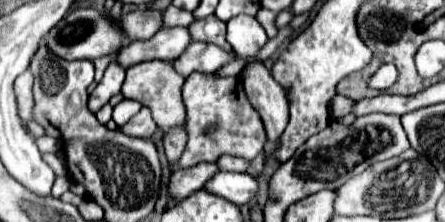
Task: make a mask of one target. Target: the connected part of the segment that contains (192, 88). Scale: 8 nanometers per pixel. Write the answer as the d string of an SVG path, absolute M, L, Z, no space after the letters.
M191 73L183 83L183 101L187 109L187 147L179 169L195 167L201 161L215 163L221 155L255 159L263 153L265 127L261 115L245 95L245 75L219 77L215 73Z

